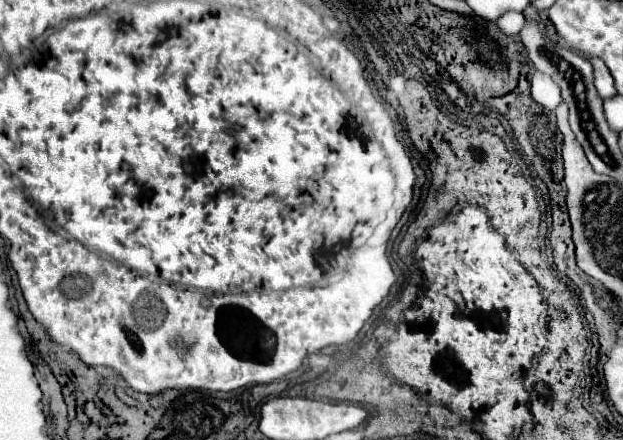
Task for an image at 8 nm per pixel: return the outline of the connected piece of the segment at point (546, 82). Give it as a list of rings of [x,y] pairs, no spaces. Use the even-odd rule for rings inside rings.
[[[534,73],[530,95],[546,111],[554,111],[562,101],[558,85],[548,75],[542,75],[542,73]]]

